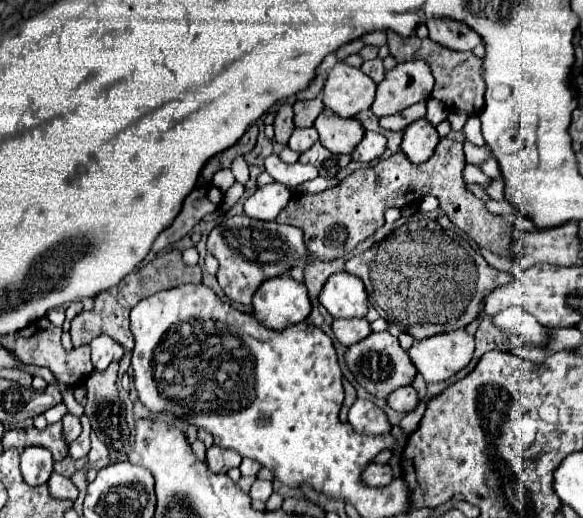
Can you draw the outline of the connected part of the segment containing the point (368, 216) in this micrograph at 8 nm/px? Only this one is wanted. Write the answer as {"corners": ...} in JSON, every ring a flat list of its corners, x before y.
{"corners":[[443,138,435,148,433,156,423,164,413,164,403,156,403,152,393,154,387,160,371,168,361,168,347,176,341,186,329,188,321,194,297,194,285,206,285,210,275,218,281,224,291,224,303,230,303,240,307,250,311,250,315,260,331,262,349,254,359,242,371,236,385,224,385,210,395,206,419,206,419,202,431,194,439,200,439,208,451,218,451,222,467,232,479,246,497,252,501,256,511,258,509,242,513,236,513,224,503,216,495,216,487,212,483,200,475,198,463,182,463,144]]}

